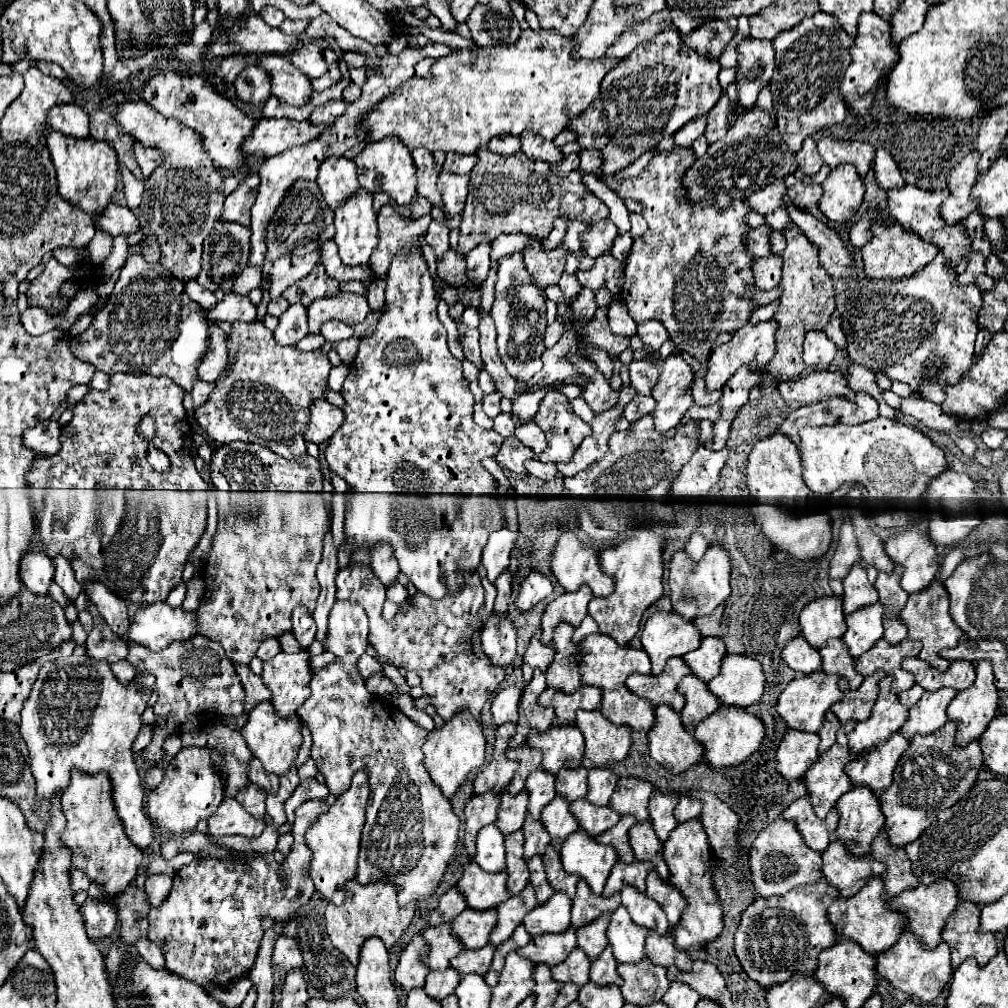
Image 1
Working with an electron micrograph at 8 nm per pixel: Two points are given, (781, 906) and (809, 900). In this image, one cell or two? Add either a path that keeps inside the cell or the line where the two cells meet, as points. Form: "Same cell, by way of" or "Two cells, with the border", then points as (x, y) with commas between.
Same cell, by way of (795, 899)

